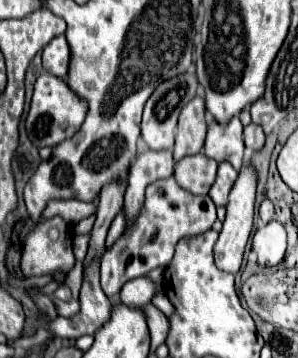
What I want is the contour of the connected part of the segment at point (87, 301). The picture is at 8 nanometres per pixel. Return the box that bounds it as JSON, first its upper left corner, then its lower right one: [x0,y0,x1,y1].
[47,262,113,340]

